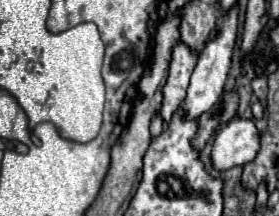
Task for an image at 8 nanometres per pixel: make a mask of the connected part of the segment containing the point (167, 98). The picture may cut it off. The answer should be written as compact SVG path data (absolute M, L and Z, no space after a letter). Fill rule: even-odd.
M178 43L172 49L172 57L170 57L170 67L168 67L168 79L166 85L162 87L162 119L170 121L172 113L178 109L178 105L184 99L184 93L188 89L188 79L194 71L194 63L196 63L196 55L184 45Z

